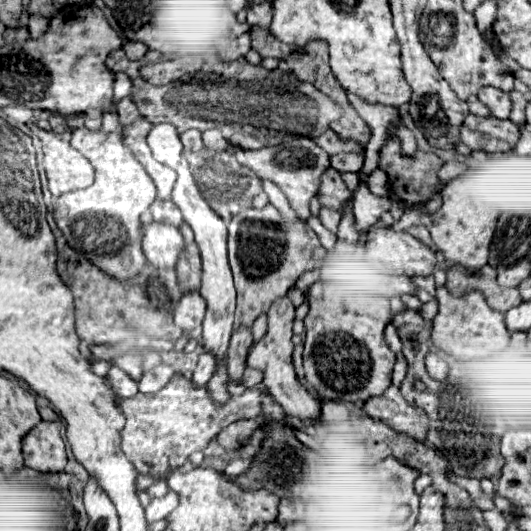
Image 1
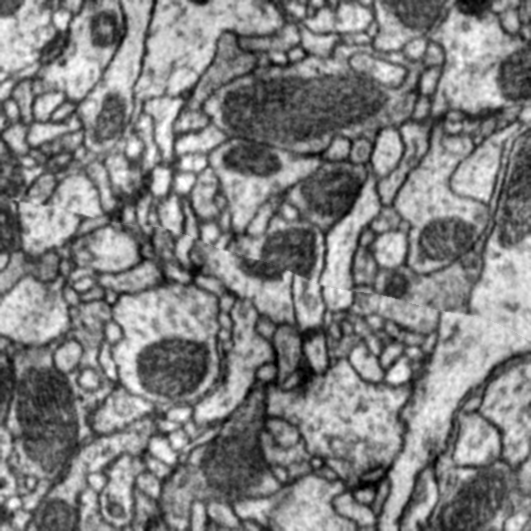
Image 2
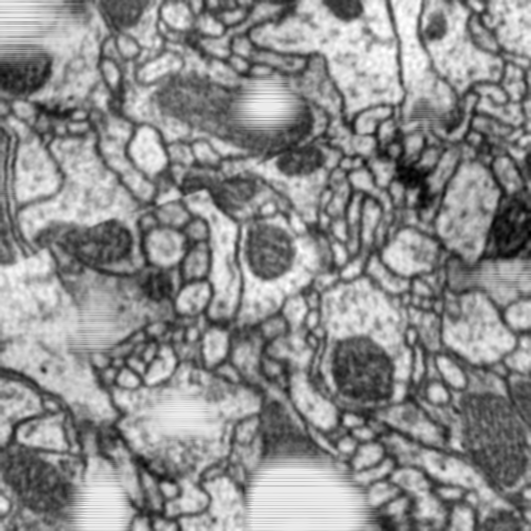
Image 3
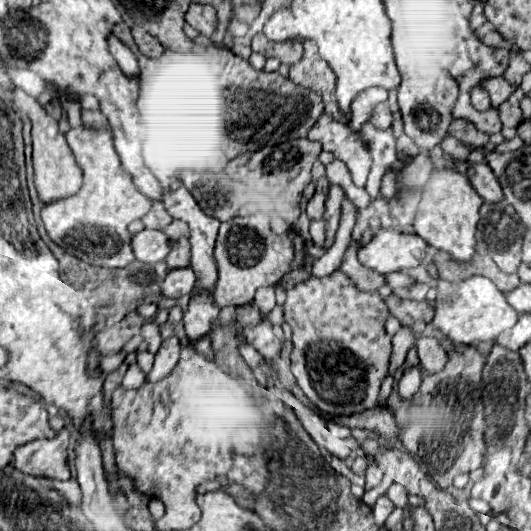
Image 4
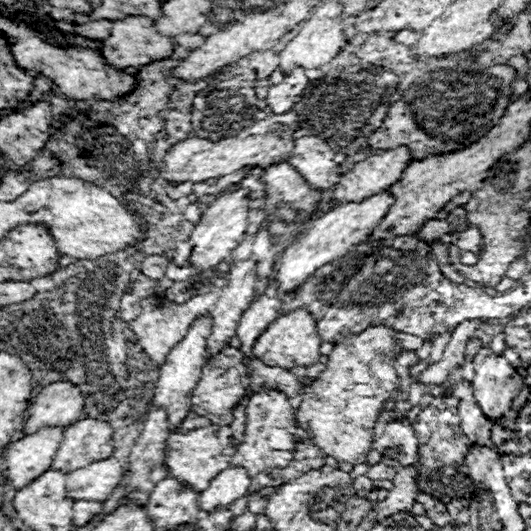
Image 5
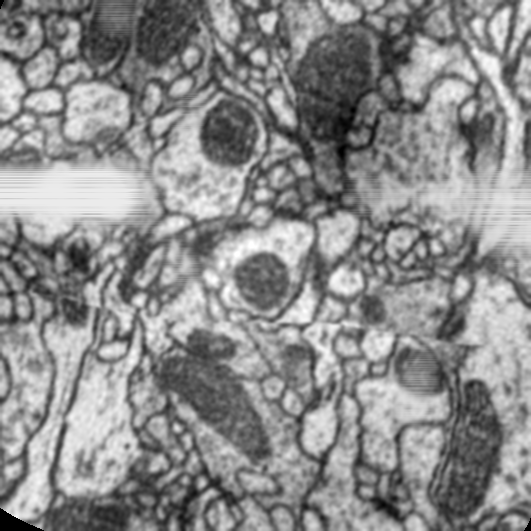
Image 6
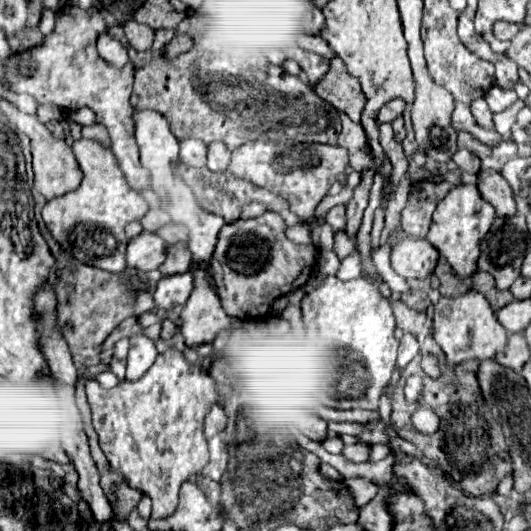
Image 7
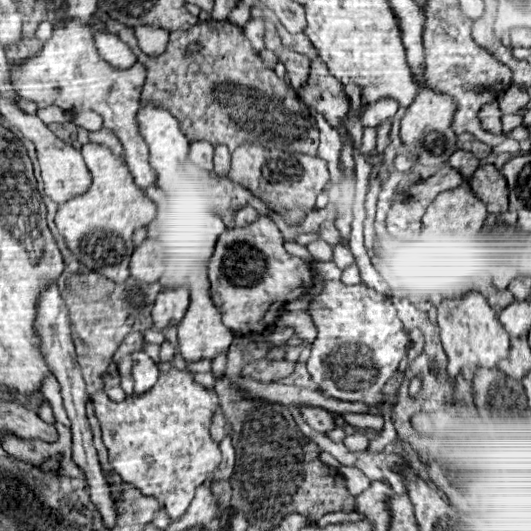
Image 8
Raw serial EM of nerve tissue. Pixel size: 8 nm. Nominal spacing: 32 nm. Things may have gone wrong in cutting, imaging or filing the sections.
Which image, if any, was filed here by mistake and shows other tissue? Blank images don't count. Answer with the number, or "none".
5

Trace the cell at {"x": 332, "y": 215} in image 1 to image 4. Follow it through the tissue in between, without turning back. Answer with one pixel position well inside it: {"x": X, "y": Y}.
{"x": 316, "y": 228}

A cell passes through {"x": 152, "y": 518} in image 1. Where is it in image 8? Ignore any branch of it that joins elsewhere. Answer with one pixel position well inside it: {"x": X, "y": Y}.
{"x": 162, "y": 441}

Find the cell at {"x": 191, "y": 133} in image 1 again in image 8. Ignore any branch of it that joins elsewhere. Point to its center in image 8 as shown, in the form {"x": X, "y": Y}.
{"x": 202, "y": 154}

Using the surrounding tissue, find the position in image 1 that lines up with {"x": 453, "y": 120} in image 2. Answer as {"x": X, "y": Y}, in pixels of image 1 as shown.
{"x": 93, "y": 118}

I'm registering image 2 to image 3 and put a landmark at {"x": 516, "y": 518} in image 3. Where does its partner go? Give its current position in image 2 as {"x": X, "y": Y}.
{"x": 43, "y": 503}

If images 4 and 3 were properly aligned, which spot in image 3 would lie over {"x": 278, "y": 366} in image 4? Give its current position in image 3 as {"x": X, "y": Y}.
{"x": 306, "y": 370}

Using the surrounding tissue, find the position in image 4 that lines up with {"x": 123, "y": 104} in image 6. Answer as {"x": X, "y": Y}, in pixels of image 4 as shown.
{"x": 455, "y": 332}

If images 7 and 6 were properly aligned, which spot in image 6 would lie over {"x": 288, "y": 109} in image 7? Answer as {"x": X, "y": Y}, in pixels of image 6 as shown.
{"x": 197, "y": 390}

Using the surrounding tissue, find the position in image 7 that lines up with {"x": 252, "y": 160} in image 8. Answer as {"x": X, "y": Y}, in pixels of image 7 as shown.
{"x": 257, "y": 155}

